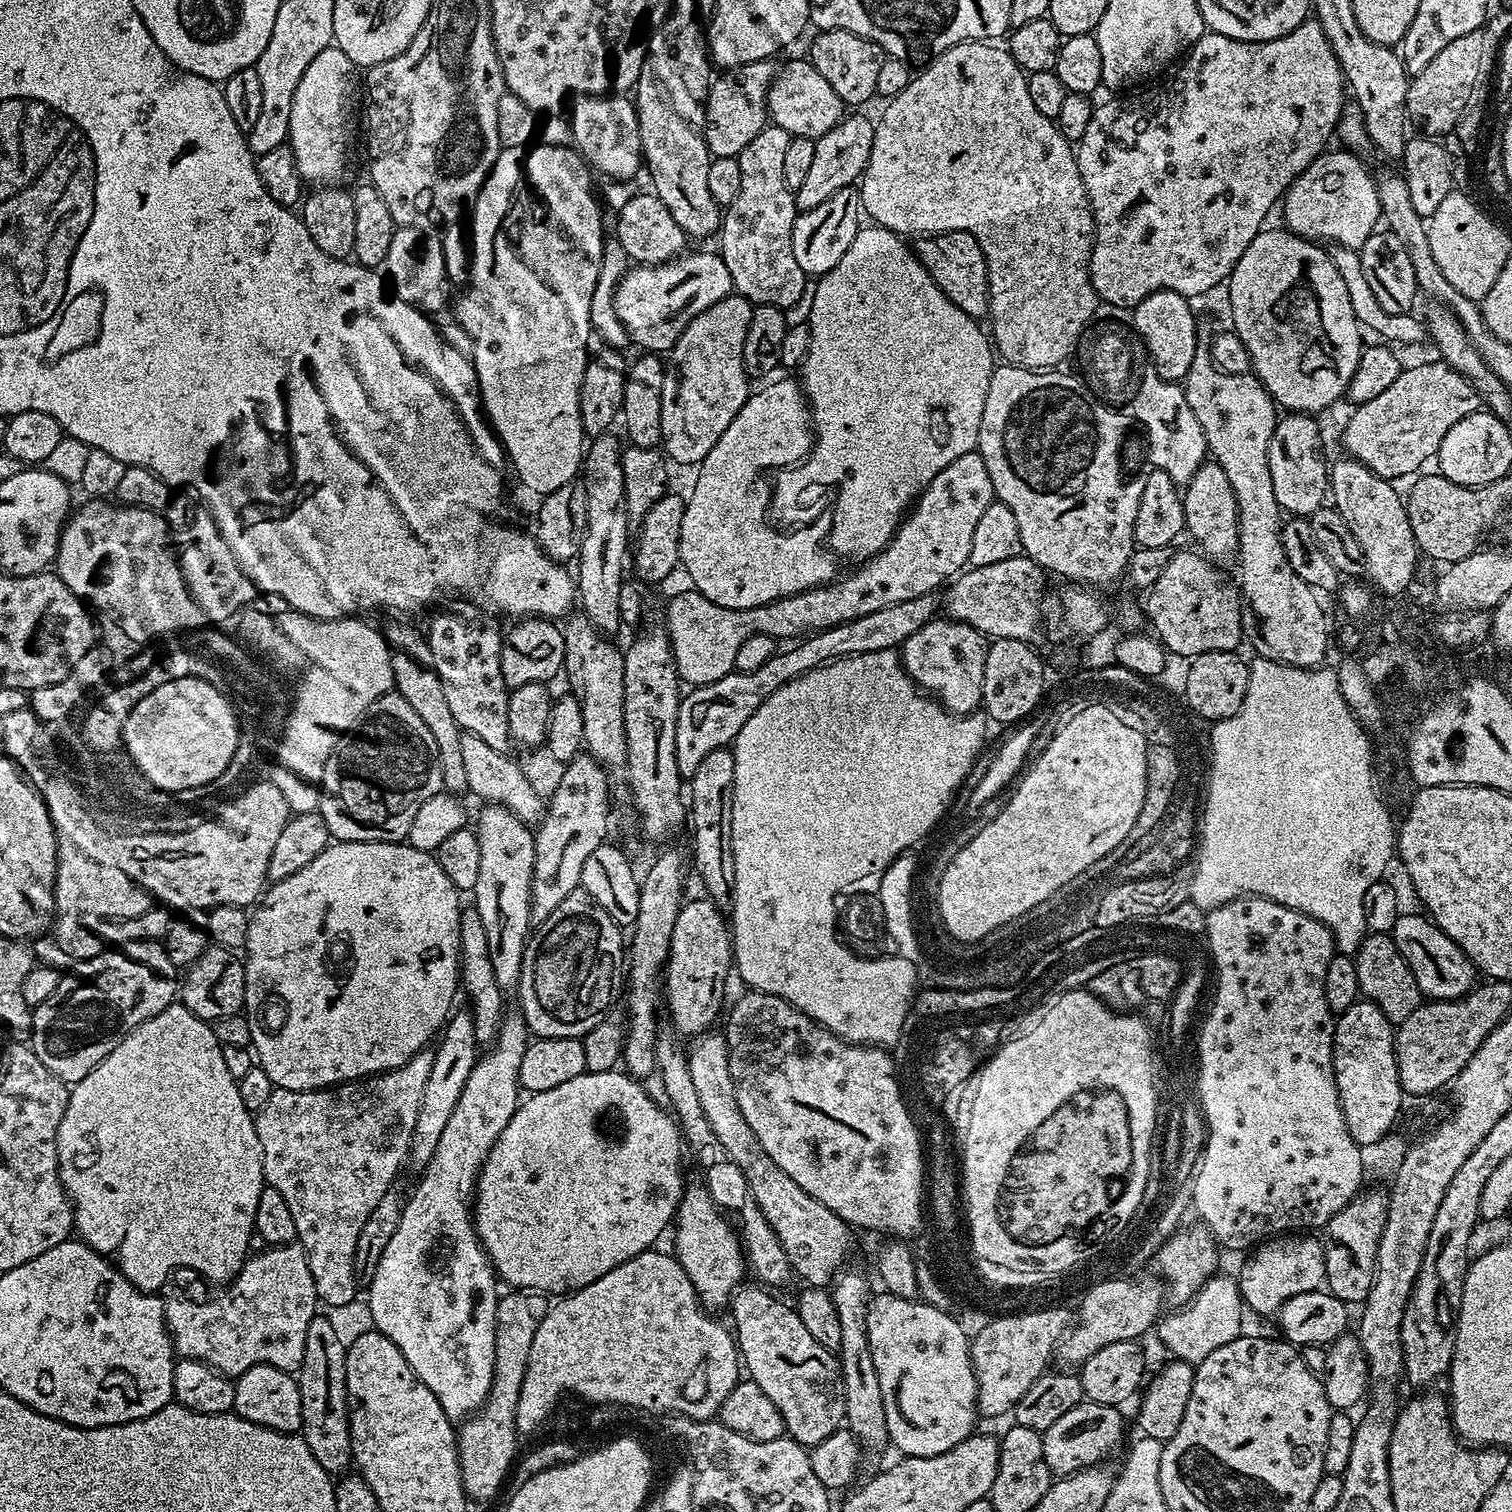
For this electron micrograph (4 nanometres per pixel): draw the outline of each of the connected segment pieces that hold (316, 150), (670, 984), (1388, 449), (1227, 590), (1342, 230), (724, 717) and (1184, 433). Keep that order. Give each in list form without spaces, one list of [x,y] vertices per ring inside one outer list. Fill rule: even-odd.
[[[338,47],[327,48],[310,62],[306,74],[302,74],[302,82],[298,82],[298,90],[294,90],[294,106],[290,110],[290,130],[288,131],[288,147],[294,154],[294,162],[298,168],[301,181],[312,183],[312,186],[328,186],[344,172],[348,164],[348,147],[352,144],[352,135],[358,132],[358,100],[356,104],[356,72],[357,64],[346,58],[344,51]]]
[[[689,899],[680,905],[678,919],[674,922],[674,934],[670,938],[670,951],[666,965],[666,992],[668,988],[668,1012],[672,1015],[671,1027],[681,1037],[695,1038],[709,1031],[720,1012],[720,1003],[724,1000],[724,976],[734,968],[732,933],[725,913],[721,912],[711,900]]]
[[[1435,363],[1405,367],[1394,378],[1394,386],[1378,398],[1370,398],[1370,402],[1355,405],[1356,413],[1344,428],[1345,453],[1384,480],[1396,482],[1399,476],[1419,473],[1419,468],[1431,461],[1442,446],[1446,430],[1481,407],[1480,395],[1466,377],[1448,364]]]
[[[1176,550],[1171,558],[1170,562],[1167,563],[1166,568],[1159,575],[1158,580],[1154,582],[1151,588],[1147,589],[1146,596],[1148,596],[1148,612],[1146,608],[1146,620],[1152,623],[1151,631],[1155,633],[1161,644],[1164,645],[1165,649],[1169,653],[1172,652],[1176,656],[1188,656],[1187,658],[1195,658],[1206,654],[1207,652],[1236,652],[1239,649],[1240,644],[1240,612],[1242,616],[1242,600],[1238,595],[1237,589],[1232,588],[1228,584],[1224,584],[1224,580],[1220,577],[1220,572],[1215,563],[1209,560],[1207,556],[1201,554],[1199,551],[1191,550],[1192,552],[1182,552],[1182,550]]]
[[[1347,150],[1332,151],[1321,152],[1284,193],[1282,209],[1284,208],[1285,222],[1283,223],[1289,232],[1296,236],[1303,236],[1306,240],[1313,242],[1329,240],[1329,245],[1359,250],[1366,242],[1366,238],[1370,238],[1373,232],[1377,231],[1382,220],[1378,190],[1376,189],[1376,176],[1373,173],[1368,173],[1367,166],[1360,161],[1363,159],[1357,153]]]
[[[932,594],[919,596],[913,600],[898,602],[894,606],[885,606],[883,610],[874,610],[874,614],[854,618],[850,622],[839,624],[833,628],[826,628],[822,632],[811,633],[807,638],[785,647],[788,648],[785,652],[783,650],[777,651],[774,656],[756,670],[750,672],[733,670],[727,672],[722,678],[718,678],[718,682],[693,687],[689,691],[692,692],[689,696],[688,693],[681,695],[680,705],[678,706],[678,722],[674,726],[674,758],[678,764],[681,777],[690,778],[694,774],[694,770],[698,770],[698,766],[702,762],[702,758],[706,758],[706,754],[710,754],[719,748],[728,748],[735,741],[738,730],[742,730],[742,726],[752,717],[754,710],[758,710],[758,706],[762,706],[762,702],[766,702],[766,698],[770,698],[770,694],[774,694],[774,690],[778,690],[786,682],[798,678],[804,672],[820,668],[831,660],[838,660],[846,656],[857,656],[858,654],[870,654],[878,650],[891,652],[899,649],[906,642],[906,638],[910,638],[910,634],[914,634],[914,630],[922,630],[922,626],[926,626],[929,620],[937,615],[936,598]]]
[[[1145,368],[1145,372],[1139,377],[1130,407],[1136,411],[1136,416],[1148,435],[1151,467],[1168,472],[1177,486],[1183,486],[1190,478],[1194,478],[1198,466],[1204,463],[1210,449],[1202,426],[1198,426],[1198,418],[1194,418],[1194,410],[1190,410],[1190,402],[1186,402],[1183,387],[1179,383],[1162,379],[1155,368]]]

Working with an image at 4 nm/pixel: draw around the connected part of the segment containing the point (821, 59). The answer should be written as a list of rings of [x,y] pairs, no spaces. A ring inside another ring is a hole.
[[[841,28],[829,32],[820,30],[815,35],[810,62],[818,70],[818,74],[822,74],[822,78],[826,78],[830,86],[834,86],[834,94],[838,94],[838,98],[842,98],[848,106],[864,104],[868,99],[873,99],[878,86],[878,73],[886,58],[884,48],[869,40],[867,36],[859,36]]]

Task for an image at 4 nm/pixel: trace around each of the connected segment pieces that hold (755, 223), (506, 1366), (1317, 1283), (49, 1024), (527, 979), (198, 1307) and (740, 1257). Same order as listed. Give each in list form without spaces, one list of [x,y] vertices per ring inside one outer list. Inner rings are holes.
[[[769,123],[762,130],[762,134],[758,134],[747,144],[746,150],[742,150],[736,157],[738,170],[742,170],[742,187],[738,190],[738,198],[734,198],[734,202],[727,205],[718,233],[718,255],[726,262],[726,270],[730,270],[732,287],[753,306],[765,304],[775,308],[793,308],[802,298],[806,283],[802,266],[798,266],[794,259],[794,245],[790,243],[798,215],[796,193],[793,188],[786,186],[786,150],[790,147],[792,137],[786,130],[782,130],[782,126]]]
[[[512,1290],[496,1301],[496,1361],[492,1371],[492,1391],[487,1400],[459,1425],[456,1450],[460,1453],[460,1473],[464,1479],[464,1495],[469,1501],[492,1500],[506,1484],[510,1469],[517,1459],[516,1411],[518,1394],[522,1394],[522,1378],[530,1358],[530,1342],[534,1342],[536,1319],[526,1307],[526,1295]]]
[[[1285,1234],[1269,1238],[1251,1253],[1253,1256],[1241,1266],[1238,1275],[1243,1303],[1249,1309],[1252,1307],[1260,1316],[1279,1313],[1280,1307],[1296,1294],[1317,1291],[1325,1283],[1324,1245],[1312,1236]]]
[[[127,940],[125,944],[109,947],[94,958],[79,961],[75,967],[73,972],[65,971],[61,975],[58,990],[54,990],[54,994],[50,994],[50,998],[46,998],[46,1002],[42,1002],[35,1008],[32,1013],[32,1027],[30,1029],[30,1037],[32,1036],[30,1046],[38,1054],[42,1066],[46,1066],[56,1077],[69,1086],[78,1083],[82,1078],[86,1078],[86,1074],[90,1074],[90,1070],[94,1070],[94,1066],[98,1066],[98,1062],[102,1062],[102,1058],[106,1058],[106,1054],[110,1054],[110,1050],[114,1050],[114,1046],[118,1046],[122,1042],[122,1038],[126,1038],[126,1034],[130,1034],[130,1030],[134,1030],[142,1022],[154,1018],[154,1014],[169,1008],[178,996],[178,969],[170,962],[163,943],[155,940]]]
[[[577,890],[566,894],[566,899],[560,903],[540,924],[535,925],[524,946],[522,970],[520,971],[519,1011],[528,1023],[528,1031],[533,1037],[549,1040],[550,1038],[583,1038],[591,1028],[598,1026],[605,1016],[609,1015],[612,995],[616,992],[616,975],[621,975],[622,965],[626,960],[626,940],[620,937],[621,925],[615,924],[590,898],[590,894]]]
[[[299,1242],[283,1246],[268,1246],[265,1252],[249,1255],[240,1272],[223,1289],[221,1296],[205,1304],[195,1304],[188,1296],[172,1292],[163,1297],[164,1321],[172,1336],[172,1346],[177,1357],[200,1360],[216,1368],[223,1376],[241,1376],[250,1366],[269,1364],[283,1372],[299,1373],[302,1354],[306,1354],[306,1330],[318,1314],[318,1301],[314,1290],[314,1278],[310,1274],[304,1247]]]
[[[704,1186],[692,1188],[685,1187],[684,1197],[680,1199],[680,1205],[676,1208],[674,1217],[674,1231],[676,1237],[675,1257],[680,1261],[682,1267],[686,1270],[686,1274],[690,1278],[690,1282],[694,1282],[694,1290],[700,1296],[700,1303],[705,1309],[716,1310],[712,1308],[720,1308],[729,1303],[732,1299],[732,1293],[741,1287],[746,1272],[746,1259],[744,1249],[741,1247],[741,1239],[737,1229],[728,1225],[729,1218],[720,1208],[717,1207],[715,1201]]]

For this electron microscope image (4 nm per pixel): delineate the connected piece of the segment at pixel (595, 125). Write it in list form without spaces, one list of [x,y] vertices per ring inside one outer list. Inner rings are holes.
[[[627,95],[576,96],[571,101],[572,144],[597,173],[612,182],[633,179],[642,168],[642,138],[636,105]]]

